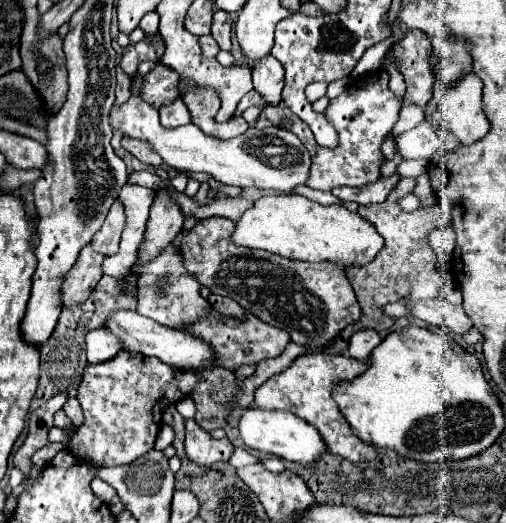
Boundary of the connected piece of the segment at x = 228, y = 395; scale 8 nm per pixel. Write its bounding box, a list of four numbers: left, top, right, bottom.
[194,342,306,432]

